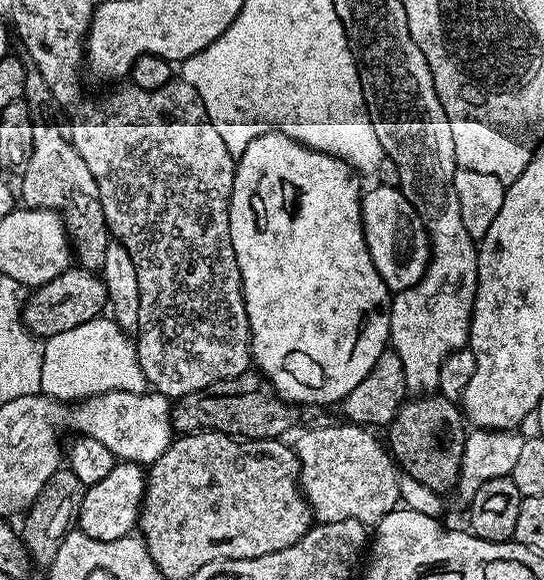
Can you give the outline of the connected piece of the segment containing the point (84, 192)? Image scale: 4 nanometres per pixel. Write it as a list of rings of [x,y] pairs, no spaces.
[[[29,70],[26,74],[26,86],[22,97],[32,115],[34,130],[34,146],[30,154],[30,162],[22,169],[24,181],[18,184],[18,196],[30,208],[45,208],[56,212],[64,221],[64,229],[68,232],[74,260],[81,268],[99,270],[102,260],[106,258],[106,246],[110,239],[108,223],[102,210],[102,202],[98,194],[98,182],[94,174],[90,174],[90,166],[82,162],[78,150],[71,144],[69,137],[60,133],[60,128],[52,124],[48,117],[48,104],[53,103],[50,86],[42,78],[42,74]]]

